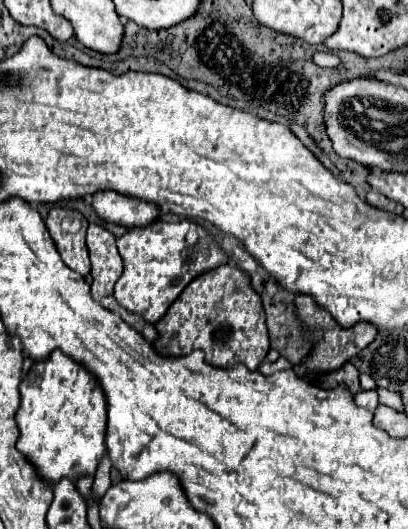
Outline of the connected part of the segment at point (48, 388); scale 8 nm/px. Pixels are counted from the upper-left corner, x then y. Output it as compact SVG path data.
M54 350L46 360L36 362L20 384L20 410L16 422L20 428L20 440L16 448L36 464L40 476L50 484L56 484L60 478L78 480L84 474L94 474L100 458L106 452L104 434L106 434L106 400L104 390L100 388L96 376L88 372L82 364L72 360L60 350Z

